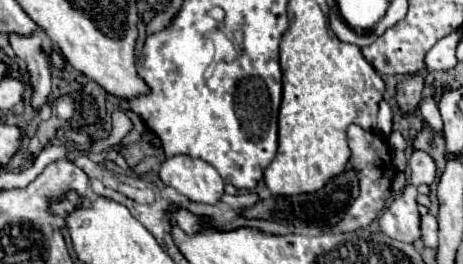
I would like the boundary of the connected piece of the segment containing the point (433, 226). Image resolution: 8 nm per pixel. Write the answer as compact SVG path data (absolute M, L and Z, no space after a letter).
M430 214L422 216L422 242L430 248L438 246L438 220Z

